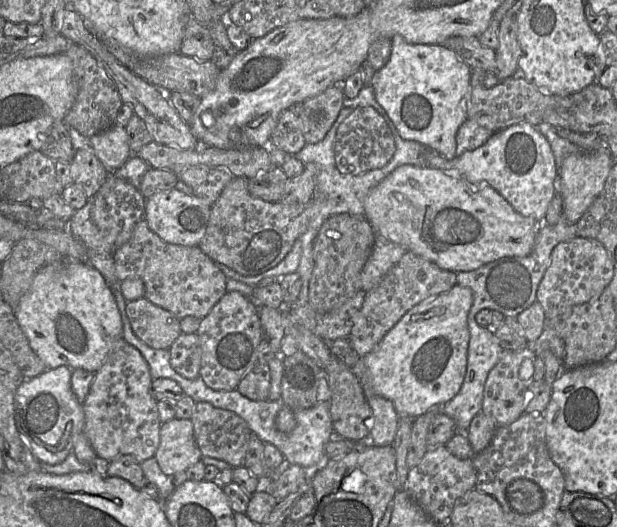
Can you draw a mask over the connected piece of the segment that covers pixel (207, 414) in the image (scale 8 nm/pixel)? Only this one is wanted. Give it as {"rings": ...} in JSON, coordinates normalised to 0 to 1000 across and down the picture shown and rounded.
{"rings":[[[318,763],[308,797],[314,833],[327,865],[361,873],[378,888],[395,884],[408,818],[389,789],[376,780],[350,774],[337,763]]]}

